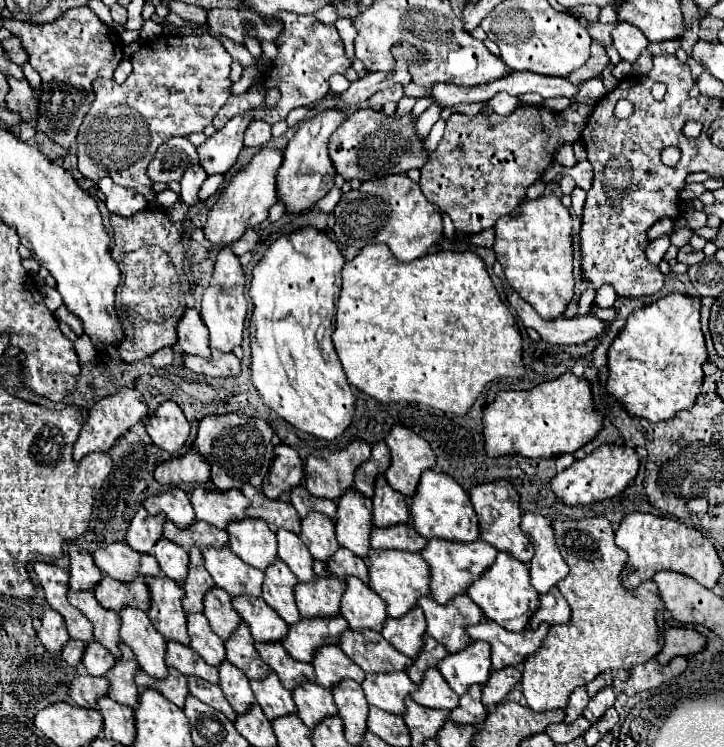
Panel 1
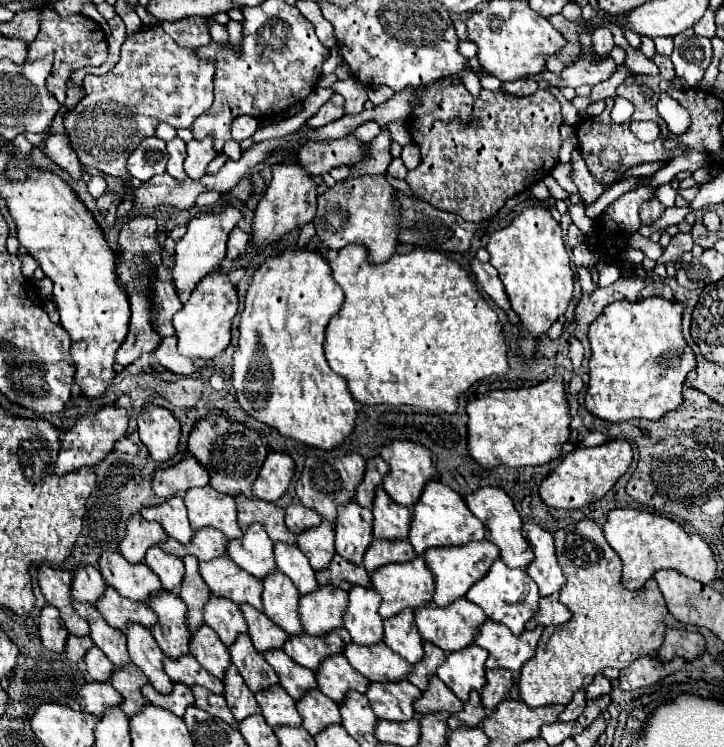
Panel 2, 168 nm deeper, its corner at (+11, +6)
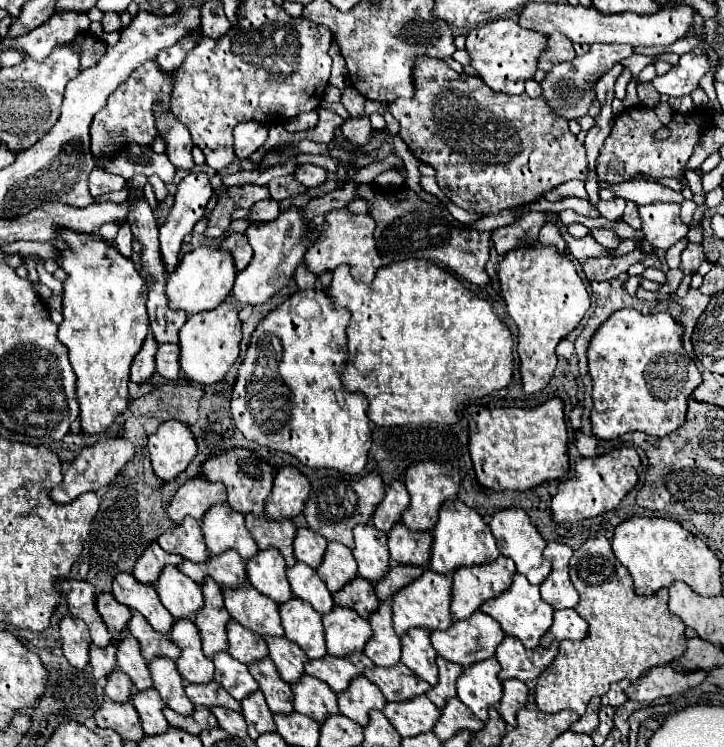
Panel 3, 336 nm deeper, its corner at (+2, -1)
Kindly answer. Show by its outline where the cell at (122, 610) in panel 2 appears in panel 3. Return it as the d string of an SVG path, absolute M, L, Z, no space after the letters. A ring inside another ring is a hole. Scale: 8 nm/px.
M132 611L132 619L128 621L128 631L138 639L142 657L146 661L150 661L156 655L178 659L178 655L180 655L178 645L174 645L166 633L154 633L154 629L150 629L150 625L146 625L146 619L140 613Z

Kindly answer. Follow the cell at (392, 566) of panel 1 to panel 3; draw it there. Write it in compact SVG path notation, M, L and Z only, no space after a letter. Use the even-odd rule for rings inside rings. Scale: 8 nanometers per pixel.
M426 569L422 577L406 585L406 589L400 589L392 597L392 609L394 609L394 631L402 637L406 629L410 627L424 627L424 629L448 629L452 623L450 615L450 591L452 591L452 579L442 577L440 573L434 573L432 569Z

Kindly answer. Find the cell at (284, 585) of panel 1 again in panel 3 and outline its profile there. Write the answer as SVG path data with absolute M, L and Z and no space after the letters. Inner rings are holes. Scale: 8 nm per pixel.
M292 597L286 601L286 605L280 605L280 617L282 617L282 627L284 635L300 645L300 649L310 657L318 659L326 655L326 645L324 645L324 629L322 629L322 619L306 601L298 601L298 597Z

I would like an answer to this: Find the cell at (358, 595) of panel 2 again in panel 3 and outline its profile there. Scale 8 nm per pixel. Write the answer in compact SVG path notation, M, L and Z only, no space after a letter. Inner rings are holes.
M380 603L380 607L370 615L372 637L366 641L364 653L374 661L374 665L390 667L400 661L400 637L392 629L392 607Z

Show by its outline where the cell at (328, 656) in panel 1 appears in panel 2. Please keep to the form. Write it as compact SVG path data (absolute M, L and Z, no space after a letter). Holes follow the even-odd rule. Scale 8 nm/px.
M339 654L337 658L329 658L329 662L321 666L321 674L317 674L317 682L319 682L319 690L337 704L345 700L349 690L357 690L365 694L369 686L367 678L357 674L357 670L349 666L343 654Z

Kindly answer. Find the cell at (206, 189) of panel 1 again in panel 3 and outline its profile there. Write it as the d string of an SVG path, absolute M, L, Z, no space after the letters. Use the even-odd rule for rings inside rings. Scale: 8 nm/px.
M348 85L344 91L342 91L342 105L346 107L346 111L350 115L364 115L364 97L358 93L358 89L354 89L352 85Z

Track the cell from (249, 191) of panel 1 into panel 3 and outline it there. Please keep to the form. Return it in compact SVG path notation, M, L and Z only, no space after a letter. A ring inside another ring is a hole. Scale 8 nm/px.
M200 245L198 249L186 253L178 263L178 267L168 277L166 293L170 299L170 307L182 309L188 315L214 309L228 297L234 285L234 277L236 277L236 267L230 251L224 251L218 245Z

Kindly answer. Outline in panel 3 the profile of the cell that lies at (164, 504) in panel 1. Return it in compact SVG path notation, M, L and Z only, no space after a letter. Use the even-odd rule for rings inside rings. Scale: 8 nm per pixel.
M186 517L182 525L174 525L166 533L158 537L158 543L168 553L178 553L184 559L202 563L208 559L208 551L204 545L204 537L200 531L200 523L192 517Z

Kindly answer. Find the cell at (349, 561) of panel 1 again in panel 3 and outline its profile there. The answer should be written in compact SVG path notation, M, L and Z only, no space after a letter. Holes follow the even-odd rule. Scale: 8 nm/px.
M354 577L352 581L348 581L348 585L344 585L340 591L336 591L332 597L334 597L336 605L350 607L364 619L368 619L368 615L372 611L376 611L380 605L380 601L374 593L374 585L362 577Z

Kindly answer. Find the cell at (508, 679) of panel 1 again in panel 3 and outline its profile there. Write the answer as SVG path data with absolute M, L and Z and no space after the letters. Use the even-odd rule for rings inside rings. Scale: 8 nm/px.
M506 679L506 681L502 681L502 689L504 689L504 695L502 695L500 703L496 705L496 709L502 715L502 719L510 727L514 727L516 725L516 711L526 705L528 687L518 679Z

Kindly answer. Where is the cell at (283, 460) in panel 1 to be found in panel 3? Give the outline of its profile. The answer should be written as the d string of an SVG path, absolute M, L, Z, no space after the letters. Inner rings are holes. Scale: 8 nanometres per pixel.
M284 465L274 477L274 487L266 499L264 511L270 519L294 517L304 509L304 501L310 493L310 481L296 467Z

